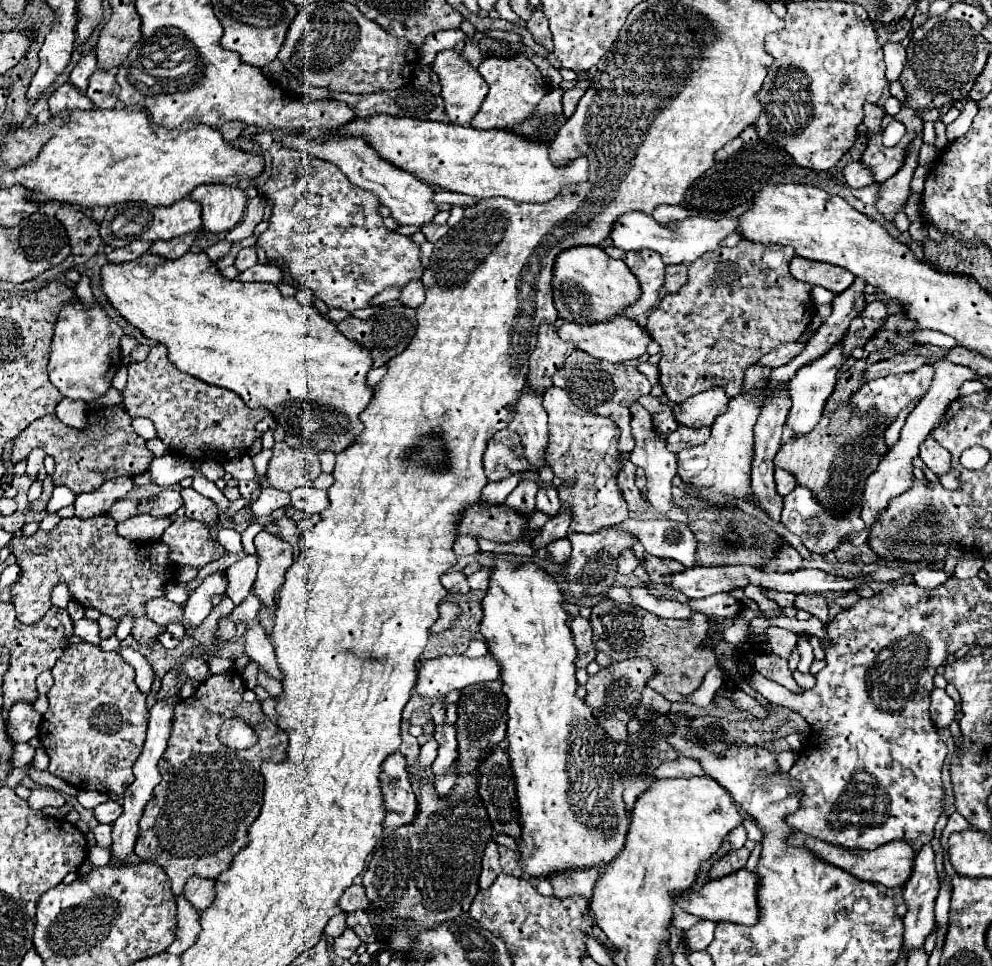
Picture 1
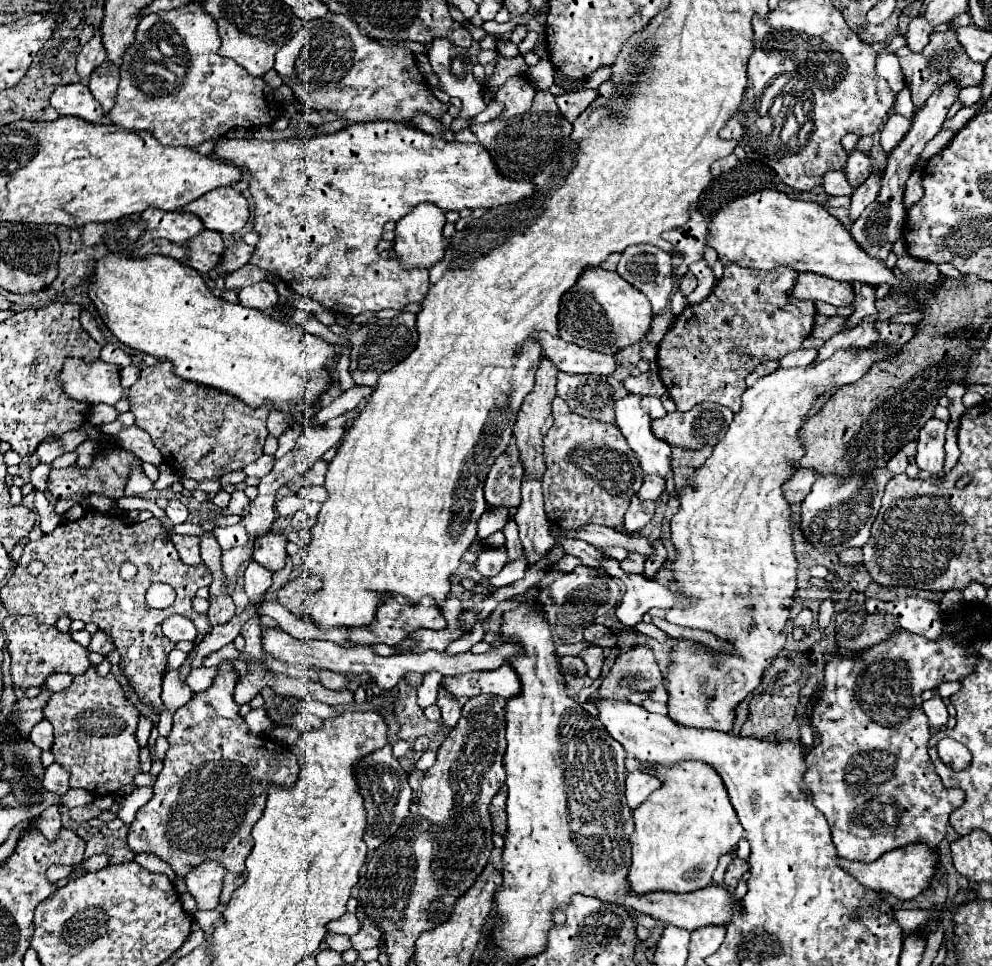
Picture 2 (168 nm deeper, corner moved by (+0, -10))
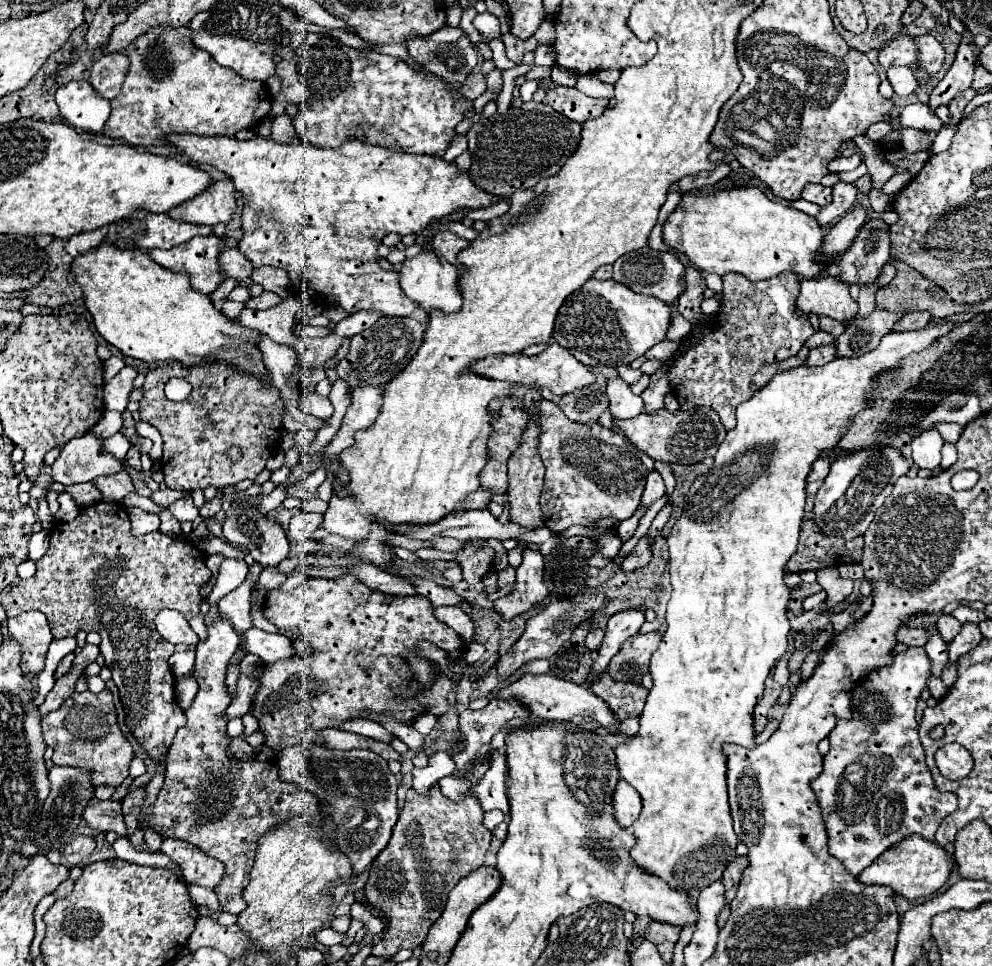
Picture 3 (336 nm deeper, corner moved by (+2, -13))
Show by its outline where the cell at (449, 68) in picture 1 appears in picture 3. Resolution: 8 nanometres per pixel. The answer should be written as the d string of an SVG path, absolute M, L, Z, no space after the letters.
M445 26L437 32L433 32L433 36L423 36L423 38L417 36L413 40L409 40L407 50L415 58L415 62L419 62L427 72L439 76L445 82L465 82L465 78L477 66L477 52L461 28Z

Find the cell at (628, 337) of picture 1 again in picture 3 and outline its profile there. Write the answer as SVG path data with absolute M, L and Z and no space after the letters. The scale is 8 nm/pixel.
M555 342L549 344L545 348L545 352L537 354L537 356L525 356L521 352L515 352L515 354L499 354L499 356L481 358L471 366L471 370L481 374L481 376L487 376L487 378L509 380L509 382L517 382L517 384L523 384L523 386L535 386L535 388L545 388L547 386L557 396L569 394L577 388L585 388L585 386L595 382L595 374L591 372L591 368L581 364L575 356L565 352L565 348L561 348Z

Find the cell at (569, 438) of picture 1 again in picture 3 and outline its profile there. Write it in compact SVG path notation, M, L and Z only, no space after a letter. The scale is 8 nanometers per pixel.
M541 400L541 444L539 454L547 468L545 486L541 492L543 522L553 532L563 532L569 526L593 526L597 520L625 520L641 502L647 474L653 470L653 460L623 436L597 422L579 424L569 420L555 402Z

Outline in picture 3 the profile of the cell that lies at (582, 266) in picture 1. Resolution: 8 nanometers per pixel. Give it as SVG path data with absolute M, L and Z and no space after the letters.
M587 280L587 284L573 292L557 314L553 338L567 348L579 362L587 366L621 366L631 364L645 354L653 344L661 342L669 330L671 310L665 302L635 294L615 280Z

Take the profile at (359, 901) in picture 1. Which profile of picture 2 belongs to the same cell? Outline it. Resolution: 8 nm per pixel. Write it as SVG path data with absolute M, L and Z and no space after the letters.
M345 913L345 917L341 917L339 921L331 921L327 925L327 933L339 933L347 937L353 937L359 929L361 929L361 923L353 913Z

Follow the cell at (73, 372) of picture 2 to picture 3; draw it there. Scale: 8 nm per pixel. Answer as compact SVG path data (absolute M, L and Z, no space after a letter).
M125 366L113 380L103 384L103 404L107 410L123 412L129 402L129 392L133 390L131 382L137 376L137 372L129 366Z

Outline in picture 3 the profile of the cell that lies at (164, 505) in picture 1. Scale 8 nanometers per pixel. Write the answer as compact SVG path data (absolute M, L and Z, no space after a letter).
M185 496L185 498L181 498L181 500L175 500L171 506L169 506L169 512L175 516L175 520L177 522L191 522L191 520L195 520L197 516L199 516L199 510L195 508L195 504L193 504L193 500L191 500L191 496Z

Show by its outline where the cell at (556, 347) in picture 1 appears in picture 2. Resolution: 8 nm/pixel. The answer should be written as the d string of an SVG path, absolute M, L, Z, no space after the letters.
M541 361L539 369L535 373L535 387L533 391L525 397L521 411L517 415L517 423L513 427L513 437L515 443L519 447L519 459L523 465L523 475L529 479L539 479L545 473L545 459L543 459L543 439L549 431L549 427L553 425L553 417L551 417L551 401L555 399L555 383L557 383L557 369L551 367L551 361Z

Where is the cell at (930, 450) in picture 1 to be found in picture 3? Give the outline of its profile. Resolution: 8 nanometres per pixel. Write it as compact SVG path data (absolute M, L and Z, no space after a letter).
M935 428L923 430L923 432L911 442L913 462L915 462L919 468L927 468L927 470L937 468L939 462L941 462L941 446L943 446L943 438L941 438L941 434L939 434Z

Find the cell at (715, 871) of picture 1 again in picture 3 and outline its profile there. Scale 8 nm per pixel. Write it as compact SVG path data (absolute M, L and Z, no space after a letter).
M737 856L727 868L725 868L725 872L723 872L723 884L725 884L725 890L731 890L733 886L737 886L739 884L739 880L741 880L741 872L747 868L747 864L749 864L749 860L747 858L741 858L741 856Z

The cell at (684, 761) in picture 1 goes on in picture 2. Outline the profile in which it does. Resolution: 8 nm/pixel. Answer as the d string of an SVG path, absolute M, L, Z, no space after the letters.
M631 771L627 773L627 789L625 789L625 797L627 797L627 805L631 807L631 811L645 801L645 797L649 793L653 793L659 787L659 779L655 779L651 773L643 773L643 771Z

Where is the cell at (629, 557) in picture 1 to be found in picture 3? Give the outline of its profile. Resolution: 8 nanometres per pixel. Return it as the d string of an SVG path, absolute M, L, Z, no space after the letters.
M643 536L639 540L639 544L635 546L635 550L621 562L621 570L625 572L631 572L631 570L637 570L637 568L645 568L651 560L651 546L647 542L647 536Z

